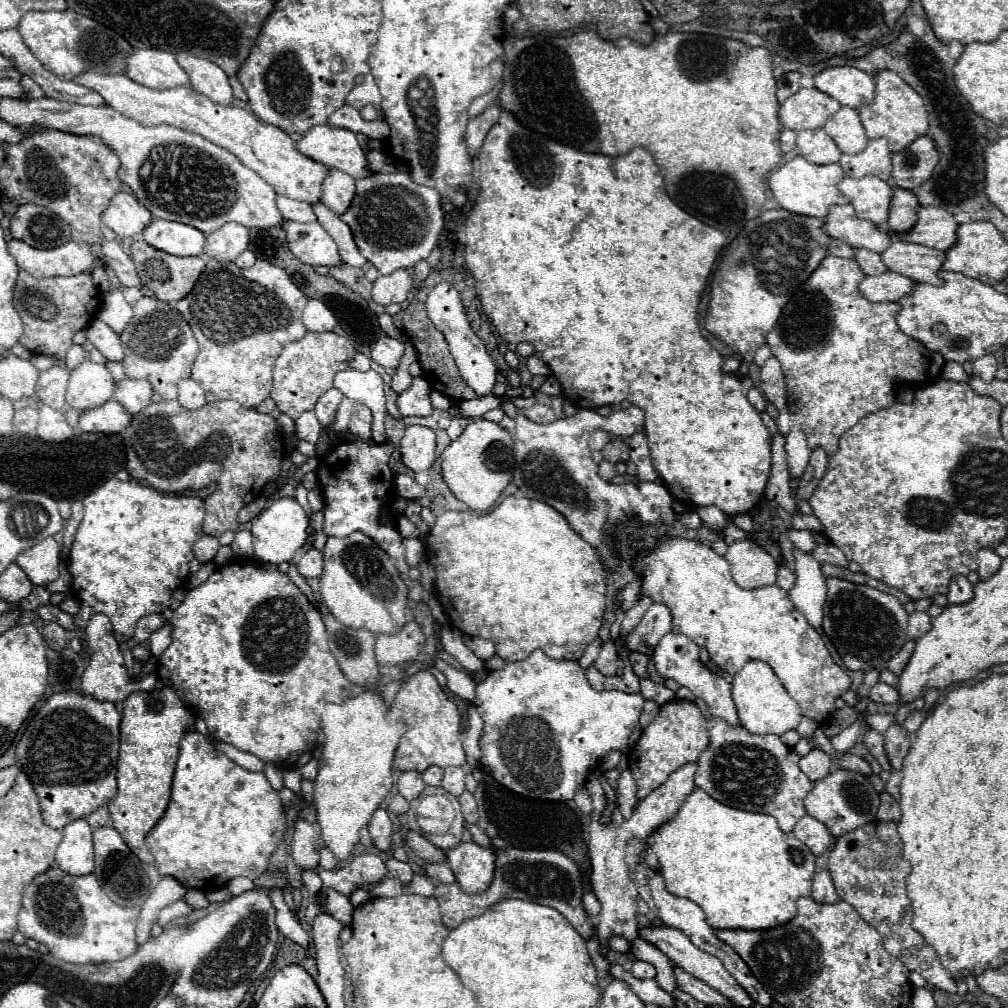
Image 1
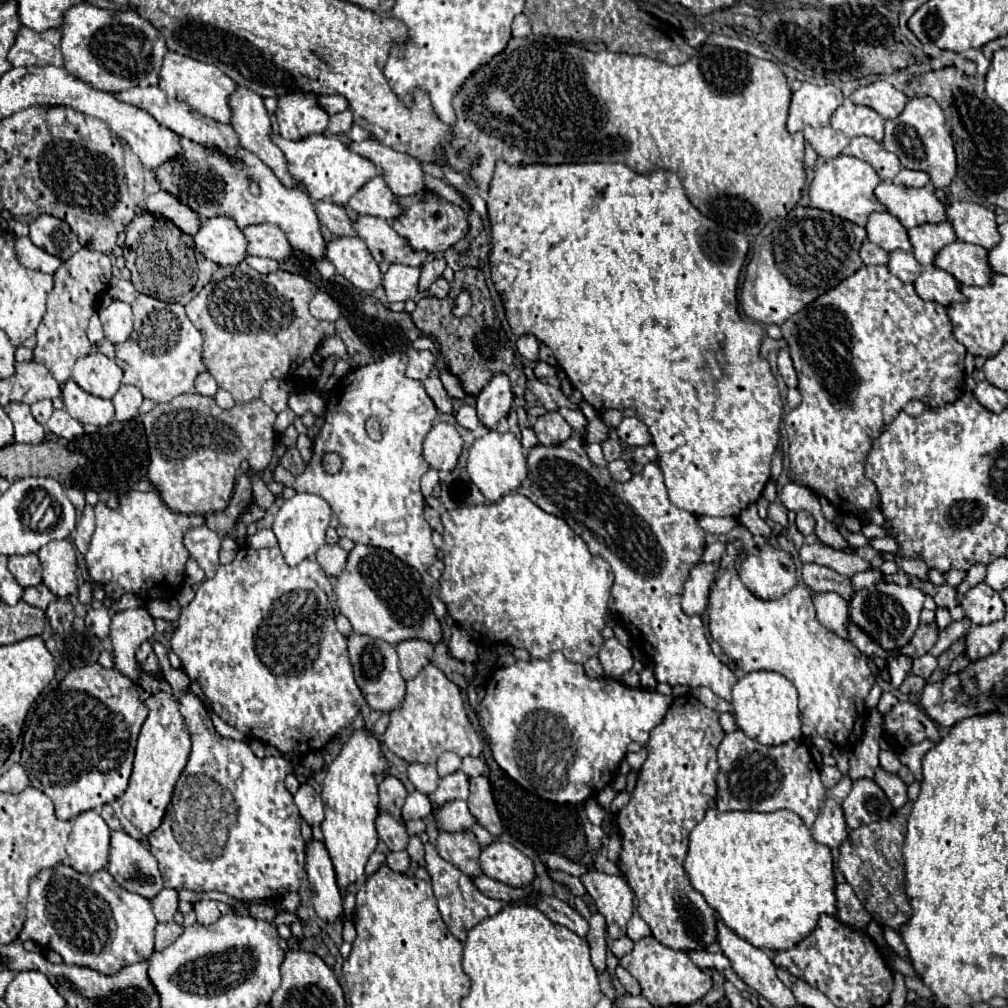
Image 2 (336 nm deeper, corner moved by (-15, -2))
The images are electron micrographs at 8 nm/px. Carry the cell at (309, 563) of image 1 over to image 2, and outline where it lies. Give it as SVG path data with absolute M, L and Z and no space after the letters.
M323 545L317 555L315 555L317 563L321 565L321 569L325 571L327 577L337 577L347 561L347 551L343 551L339 545Z

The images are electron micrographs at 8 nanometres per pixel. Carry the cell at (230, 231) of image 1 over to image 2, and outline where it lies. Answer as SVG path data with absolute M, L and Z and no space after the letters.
M249 225L243 235L247 237L247 255L283 261L291 253L291 245L277 225Z

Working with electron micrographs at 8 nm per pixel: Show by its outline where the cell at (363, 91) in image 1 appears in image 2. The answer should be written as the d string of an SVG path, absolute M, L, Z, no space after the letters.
M321 95L321 97L319 97L319 105L321 105L329 115L335 115L335 113L339 113L339 111L349 109L349 103L347 103L347 99L343 99L343 95Z

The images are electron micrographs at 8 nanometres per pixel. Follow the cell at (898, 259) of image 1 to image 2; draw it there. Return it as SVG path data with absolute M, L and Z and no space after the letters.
M953 241L943 247L933 261L933 267L951 273L961 285L987 285L991 269L987 263L987 251L979 245Z

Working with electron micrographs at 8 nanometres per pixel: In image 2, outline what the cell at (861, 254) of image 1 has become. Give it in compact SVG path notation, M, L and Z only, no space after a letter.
M891 251L887 267L903 283L913 283L923 271L923 265L913 257L913 253L905 253L905 251Z

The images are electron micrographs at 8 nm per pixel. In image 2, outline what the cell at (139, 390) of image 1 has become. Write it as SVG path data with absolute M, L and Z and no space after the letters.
M123 385L117 395L113 397L113 405L115 405L115 417L117 421L127 421L127 419L135 419L139 415L139 407L143 403L143 393L133 387L133 385Z

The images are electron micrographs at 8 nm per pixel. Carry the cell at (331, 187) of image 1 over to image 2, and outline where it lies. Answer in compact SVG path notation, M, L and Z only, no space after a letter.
M381 177L367 181L347 203L359 215L373 215L381 219L395 219L401 213L401 207L395 203L395 195L385 185Z

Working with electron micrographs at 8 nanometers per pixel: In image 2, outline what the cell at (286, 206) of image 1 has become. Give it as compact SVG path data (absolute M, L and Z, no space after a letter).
M317 201L317 215L319 221L333 233L333 235L355 235L355 229L351 227L351 219L347 217L347 213L343 211L343 207L335 205L335 203L327 203L327 201Z

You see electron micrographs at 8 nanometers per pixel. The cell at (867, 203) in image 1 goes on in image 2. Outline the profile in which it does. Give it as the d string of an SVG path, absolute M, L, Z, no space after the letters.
M881 181L875 189L877 201L887 213L895 215L905 229L945 221L945 205L929 189L913 189L895 185L891 181Z

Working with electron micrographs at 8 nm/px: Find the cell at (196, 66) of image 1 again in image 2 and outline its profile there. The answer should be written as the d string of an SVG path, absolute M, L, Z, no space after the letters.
M235 85L235 91L229 95L227 105L231 107L231 127L235 129L235 133L239 135L239 145L249 149L251 153L255 153L267 167L273 169L273 173L279 177L279 181L287 187L299 187L295 183L295 179L289 175L287 171L287 159L283 155L283 151L271 143L269 133L271 133L271 121L269 121L269 113L263 105L263 97L255 95L255 91L247 91L247 87L239 87Z

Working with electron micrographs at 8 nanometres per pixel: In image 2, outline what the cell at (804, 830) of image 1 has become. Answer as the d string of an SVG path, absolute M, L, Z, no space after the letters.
M843 775L835 787L827 789L825 801L821 803L819 817L815 819L815 823L811 827L811 835L817 843L837 849L847 839L849 833L847 833L843 811L841 811L841 803L847 797L849 789L851 789L849 775Z

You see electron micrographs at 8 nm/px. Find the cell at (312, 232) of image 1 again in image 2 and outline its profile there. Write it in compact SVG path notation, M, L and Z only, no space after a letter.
M333 237L327 241L325 259L357 289L373 291L381 285L379 265L359 237Z

